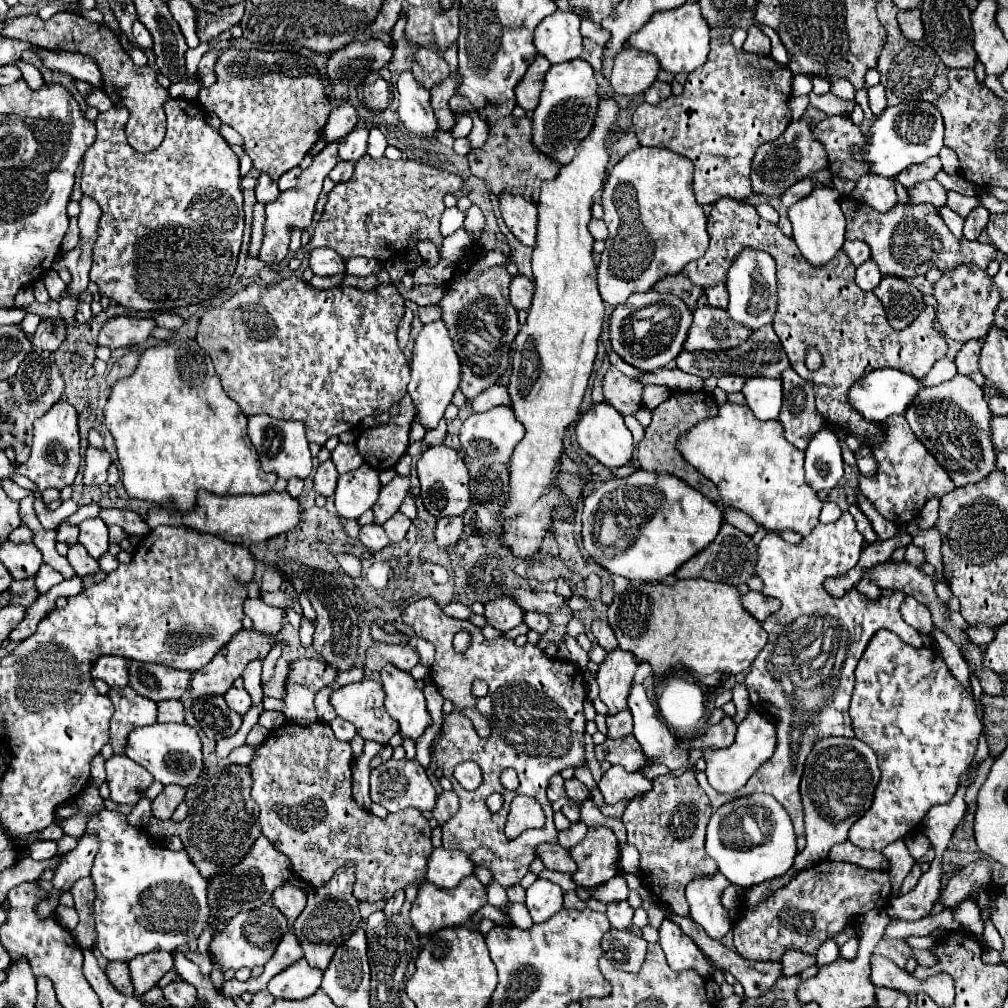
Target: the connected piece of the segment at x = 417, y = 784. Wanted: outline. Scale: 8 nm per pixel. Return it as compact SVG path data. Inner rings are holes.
M387 760L371 770L371 800L385 806L389 812L399 812L403 808L417 808L421 812L433 810L437 802L435 788L417 760Z

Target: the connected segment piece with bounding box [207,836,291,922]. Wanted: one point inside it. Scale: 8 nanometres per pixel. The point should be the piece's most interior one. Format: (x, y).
(248, 885)

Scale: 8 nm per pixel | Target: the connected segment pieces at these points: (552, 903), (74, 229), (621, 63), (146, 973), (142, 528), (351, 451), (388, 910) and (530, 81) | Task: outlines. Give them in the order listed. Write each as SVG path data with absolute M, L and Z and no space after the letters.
M537 878L527 888L527 908L535 922L545 922L563 908L563 890L551 880Z
M73 217L69 221L69 228L62 240L62 251L68 252L77 246L80 240L80 232L78 227L78 218Z
M629 48L615 58L611 86L617 94L623 96L643 94L647 88L653 86L659 70L661 66L657 64L657 58L651 52Z
M149 952L135 956L129 960L131 980L135 986L135 994L141 996L143 992L157 986L157 982L173 968L173 956L167 952Z
M109 508L109 510L101 510L99 518L105 524L117 524L117 526L121 526L129 536L147 536L147 532L151 530L149 524L145 524L145 520L137 512L133 512L133 510Z
M339 442L337 448L331 452L331 460L335 462L339 474L355 470L363 464L363 456L357 452L355 444L343 444L343 442Z
M395 892L395 896L393 896L391 900L387 900L385 906L383 906L385 916L395 916L395 914L399 914L403 902L405 902L405 892Z
M537 56L535 62L529 66L525 78L517 84L515 88L515 96L517 96L517 104L525 110L535 110L539 104L539 96L543 90L543 80L545 74L549 70L549 60L545 60L545 56Z

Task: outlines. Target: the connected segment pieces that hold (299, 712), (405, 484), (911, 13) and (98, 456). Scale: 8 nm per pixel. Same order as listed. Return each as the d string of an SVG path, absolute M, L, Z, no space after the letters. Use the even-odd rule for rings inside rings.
M299 658L289 664L289 676L285 682L285 700L283 700L283 716L295 724L313 724L317 722L313 698L315 694L331 686L337 678L337 670L327 662L319 662L315 658Z
M395 476L389 484L385 484L381 488L379 500L373 506L375 512L375 524L383 524L387 518L391 518L395 512L399 512L401 500L405 500L405 496L411 490L411 480L409 476Z
M905 10L897 14L897 22L901 32L909 38L909 40L921 40L923 38L923 24L921 24L921 12L915 10Z
M89 446L87 458L85 458L83 484L85 486L103 486L103 482L107 480L109 464L111 464L111 456L107 452Z

